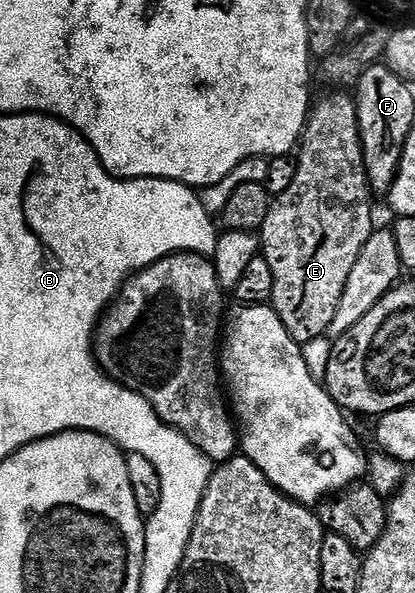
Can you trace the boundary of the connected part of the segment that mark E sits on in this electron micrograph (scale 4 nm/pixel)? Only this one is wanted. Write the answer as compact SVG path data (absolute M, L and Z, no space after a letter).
M348 93L336 94L340 95L324 95L311 104L302 132L300 156L294 159L294 179L284 193L271 200L266 221L258 232L263 257L270 261L270 270L274 273L270 306L278 313L282 325L286 325L290 337L301 345L328 335L328 323L334 321L334 309L338 308L350 269L374 230L374 193L368 185L360 126L356 120L356 100Z

